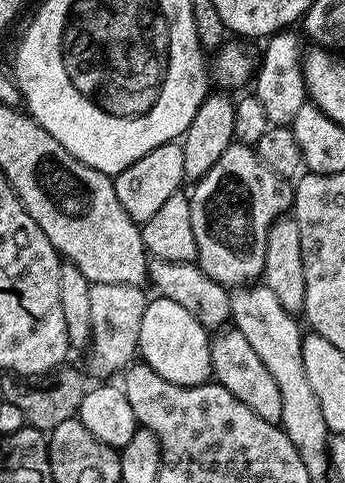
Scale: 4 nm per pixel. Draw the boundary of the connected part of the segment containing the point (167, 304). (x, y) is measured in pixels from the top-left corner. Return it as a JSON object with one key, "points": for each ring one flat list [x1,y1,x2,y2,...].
{"points":[[156,297,149,302,146,313,142,313,139,358,148,363,154,373,166,377,166,381,187,387,209,382,213,378,211,348,209,332,194,317,190,317,182,305]]}

